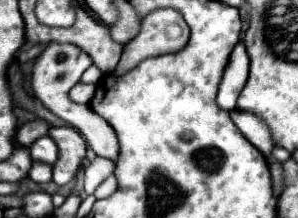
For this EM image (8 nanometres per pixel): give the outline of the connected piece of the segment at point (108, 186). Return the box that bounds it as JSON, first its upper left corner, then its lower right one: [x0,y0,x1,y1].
[95,175,118,200]

